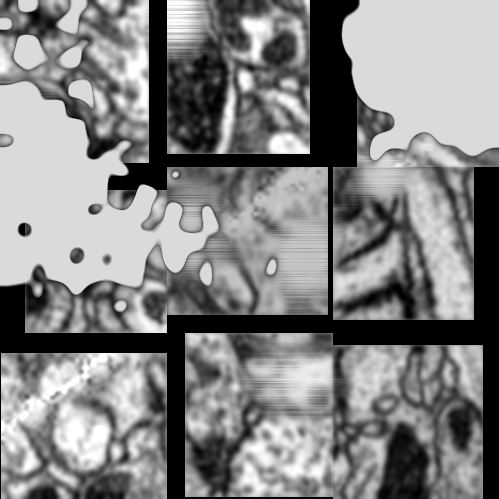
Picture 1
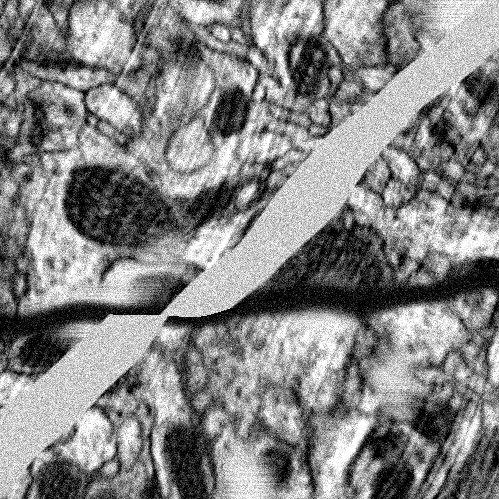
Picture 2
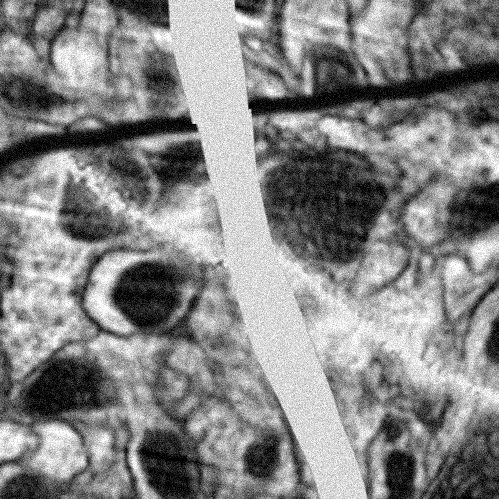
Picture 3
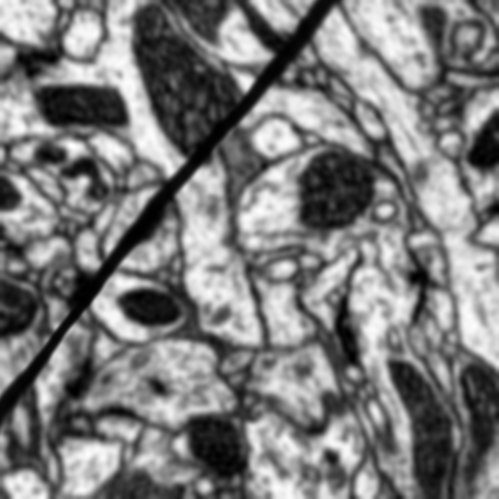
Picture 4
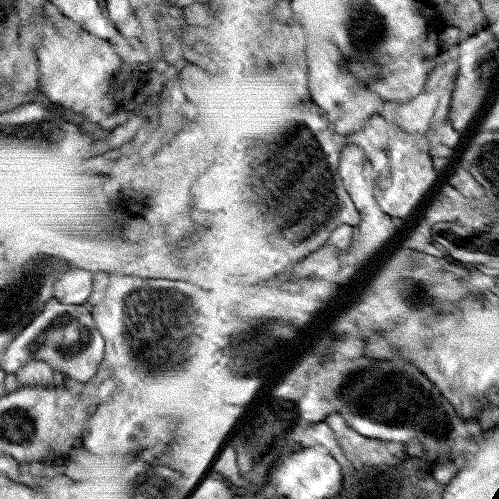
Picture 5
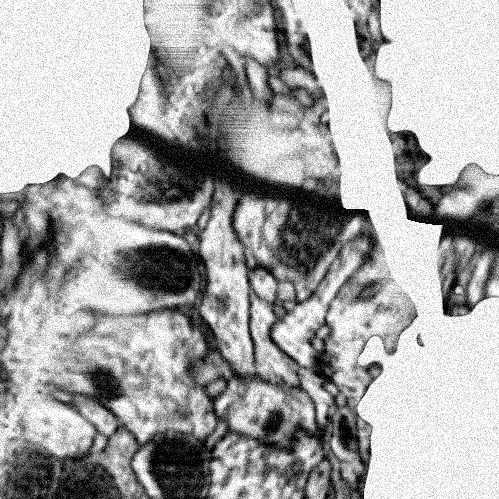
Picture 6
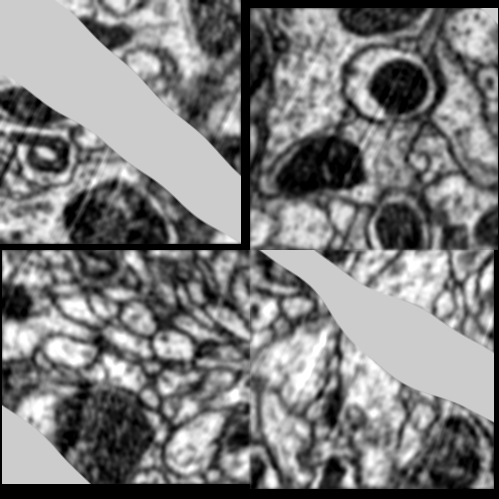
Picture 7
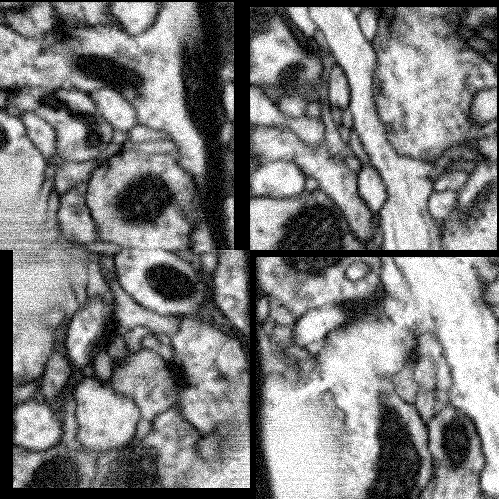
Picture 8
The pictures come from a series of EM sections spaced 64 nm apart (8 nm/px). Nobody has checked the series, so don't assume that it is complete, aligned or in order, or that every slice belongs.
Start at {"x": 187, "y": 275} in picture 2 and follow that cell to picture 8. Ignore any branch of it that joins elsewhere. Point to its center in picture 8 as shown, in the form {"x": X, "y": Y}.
{"x": 163, "y": 284}

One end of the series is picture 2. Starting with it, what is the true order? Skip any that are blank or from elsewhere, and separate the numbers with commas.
2, 3, 7, 5, 6, 4, 8, 1

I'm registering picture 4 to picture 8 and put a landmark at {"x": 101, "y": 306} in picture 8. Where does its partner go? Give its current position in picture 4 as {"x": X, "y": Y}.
{"x": 70, "y": 341}

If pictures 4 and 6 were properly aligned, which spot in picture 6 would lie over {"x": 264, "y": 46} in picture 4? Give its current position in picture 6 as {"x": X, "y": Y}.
{"x": 288, "y": 52}

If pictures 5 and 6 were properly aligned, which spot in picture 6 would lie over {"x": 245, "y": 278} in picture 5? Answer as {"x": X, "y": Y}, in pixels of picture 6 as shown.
{"x": 232, "y": 232}

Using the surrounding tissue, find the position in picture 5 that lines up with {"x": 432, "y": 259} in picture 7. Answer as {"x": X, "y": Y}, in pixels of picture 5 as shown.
{"x": 402, "y": 150}

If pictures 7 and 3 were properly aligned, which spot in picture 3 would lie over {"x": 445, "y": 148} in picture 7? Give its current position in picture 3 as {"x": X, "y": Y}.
{"x": 204, "y": 366}

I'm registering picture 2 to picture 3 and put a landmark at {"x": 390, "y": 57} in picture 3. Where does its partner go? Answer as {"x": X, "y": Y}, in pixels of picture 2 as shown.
{"x": 364, "y": 41}

